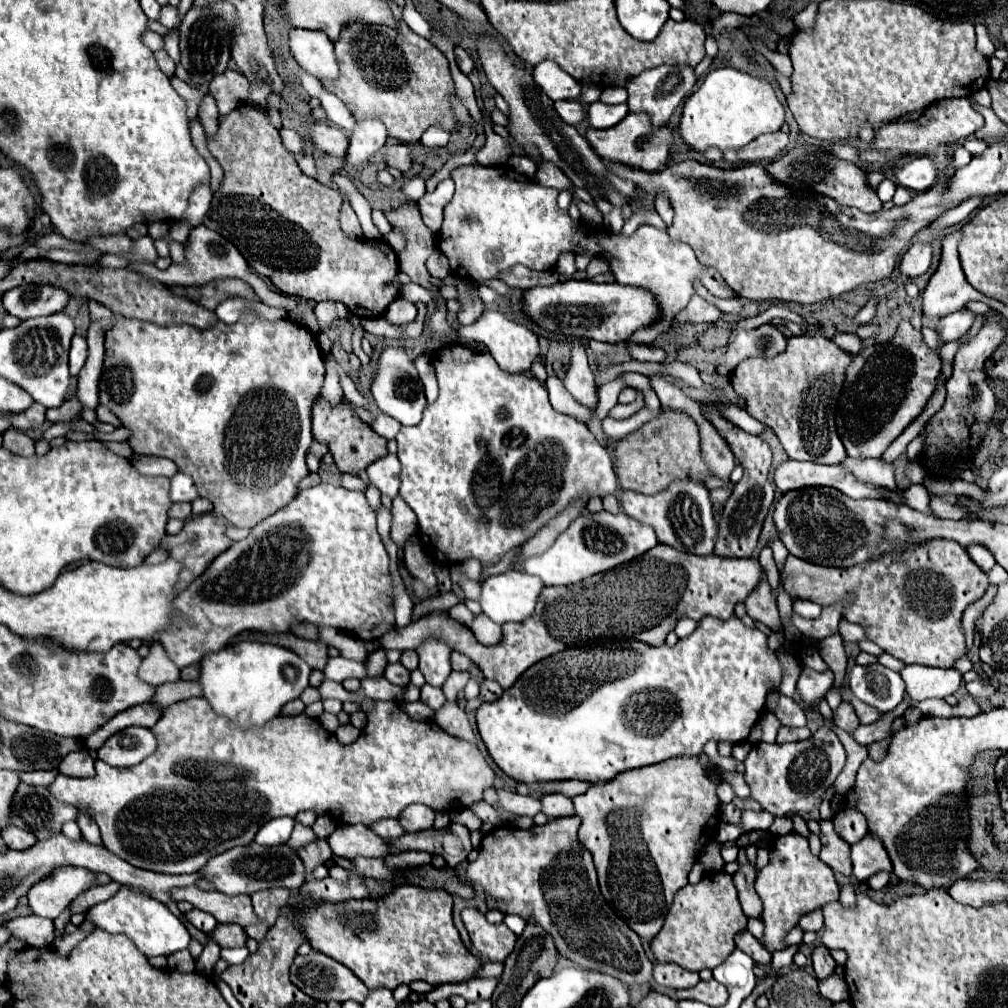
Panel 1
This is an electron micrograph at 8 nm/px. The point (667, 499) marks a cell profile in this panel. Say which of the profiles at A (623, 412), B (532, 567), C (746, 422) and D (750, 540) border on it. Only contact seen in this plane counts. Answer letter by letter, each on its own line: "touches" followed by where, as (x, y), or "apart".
A: apart
B: touches (642, 522)
C: apart
D: touches (715, 538)

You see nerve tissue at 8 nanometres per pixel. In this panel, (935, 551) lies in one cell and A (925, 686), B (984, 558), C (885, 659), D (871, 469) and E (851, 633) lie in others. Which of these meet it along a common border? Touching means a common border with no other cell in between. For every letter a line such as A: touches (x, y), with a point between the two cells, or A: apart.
A: touches (929, 666)
B: touches (974, 561)
C: touches (895, 656)
D: apart
E: touches (856, 623)

